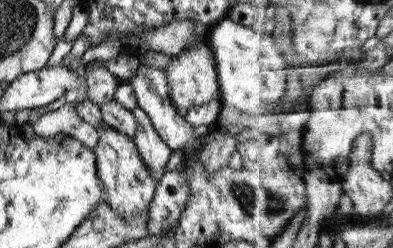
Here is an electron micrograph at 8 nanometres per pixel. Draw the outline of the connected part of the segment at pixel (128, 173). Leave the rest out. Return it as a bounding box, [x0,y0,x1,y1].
[93,127,159,221]

